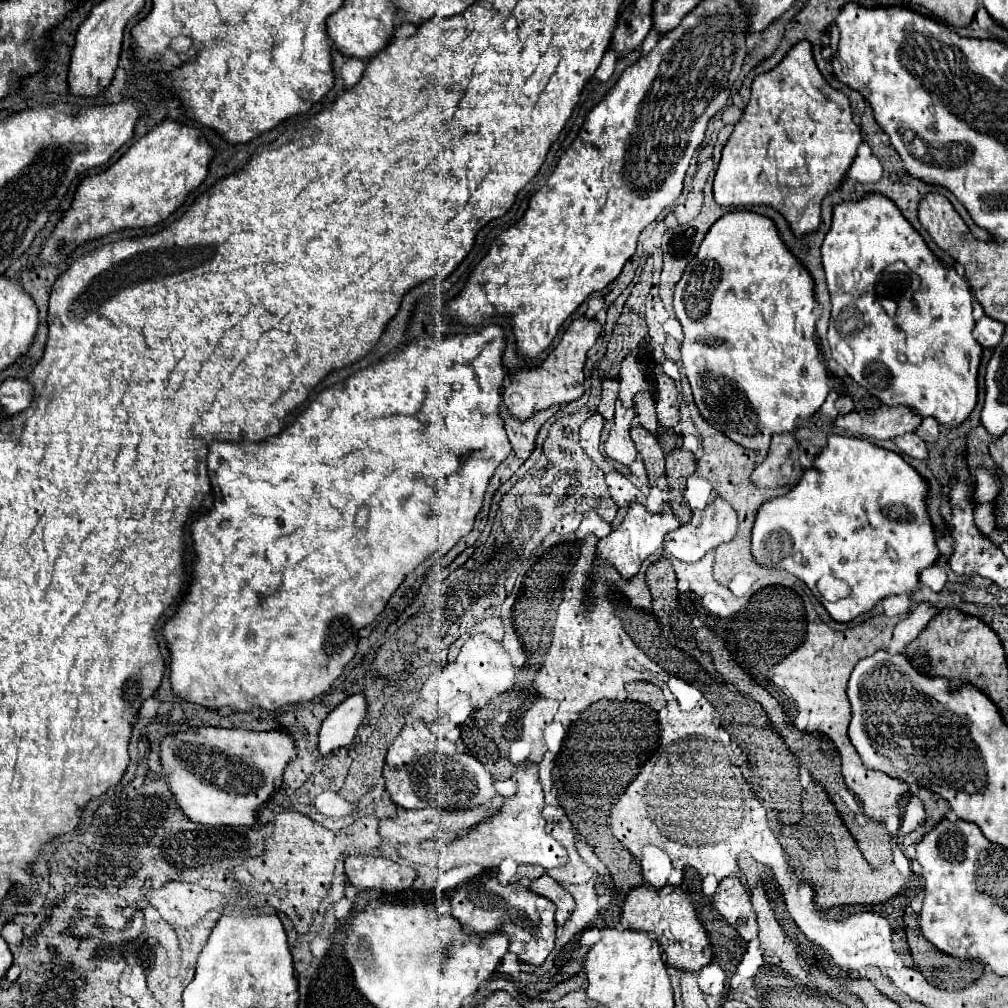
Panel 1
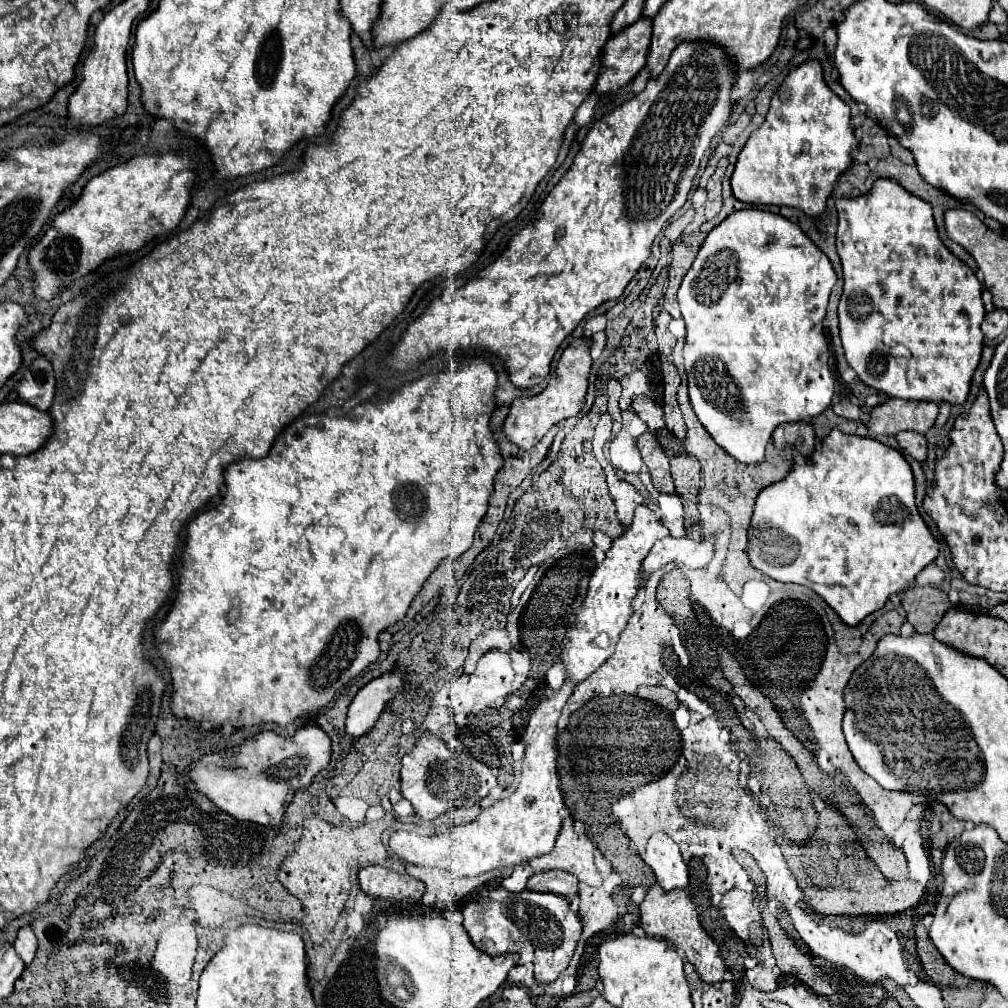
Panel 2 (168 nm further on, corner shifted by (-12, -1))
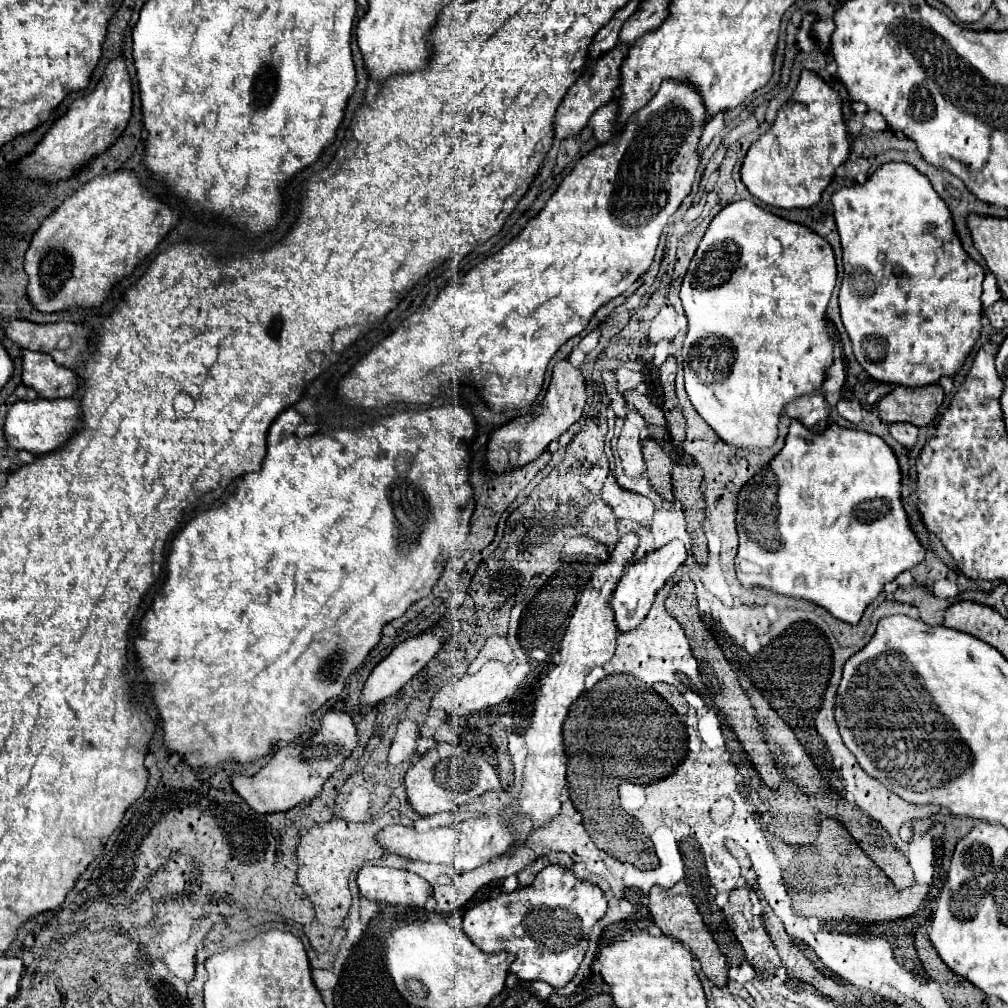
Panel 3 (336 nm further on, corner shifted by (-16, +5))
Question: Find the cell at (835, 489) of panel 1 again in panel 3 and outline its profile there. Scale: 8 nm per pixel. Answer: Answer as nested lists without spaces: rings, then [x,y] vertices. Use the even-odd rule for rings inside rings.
[[[792,420],[784,448],[772,458],[772,464],[766,464],[762,470],[758,470],[756,476],[752,476],[736,496],[736,530],[740,536],[740,546],[738,546],[738,554],[736,554],[736,578],[746,588],[764,588],[764,590],[770,590],[780,596],[802,598],[802,600],[808,600],[808,602],[828,610],[834,618],[838,618],[846,624],[858,624],[866,606],[882,592],[886,582],[892,582],[900,572],[910,570],[912,566],[916,566],[924,560],[926,550],[916,540],[914,532],[910,530],[908,516],[900,502],[900,478],[902,476],[900,476],[898,460],[896,460],[892,448],[880,436],[842,428],[838,424],[830,424],[824,432],[812,432],[798,420]]]

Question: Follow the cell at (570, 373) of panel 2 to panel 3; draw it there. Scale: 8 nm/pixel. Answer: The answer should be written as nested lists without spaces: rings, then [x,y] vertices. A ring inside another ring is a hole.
[[[560,360],[554,366],[550,386],[540,404],[540,416],[522,416],[496,428],[488,442],[484,468],[494,474],[502,474],[506,470],[516,470],[534,462],[550,446],[552,440],[560,438],[574,422],[580,420],[584,404],[586,404],[586,388],[584,388],[582,372],[574,368],[568,360]]]

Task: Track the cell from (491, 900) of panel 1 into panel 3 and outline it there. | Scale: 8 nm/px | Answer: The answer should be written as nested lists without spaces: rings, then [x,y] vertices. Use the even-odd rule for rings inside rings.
[[[546,866],[536,880],[510,894],[498,894],[464,916],[464,934],[484,952],[512,952],[516,960],[510,972],[524,982],[544,980],[552,988],[564,988],[578,972],[588,950],[592,926],[606,912],[606,896],[598,884],[578,880],[572,870]]]

